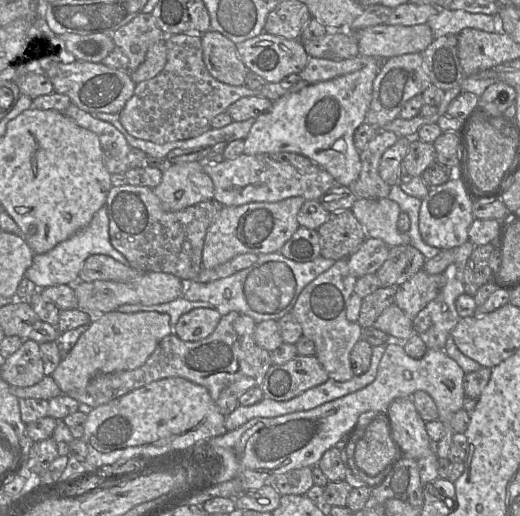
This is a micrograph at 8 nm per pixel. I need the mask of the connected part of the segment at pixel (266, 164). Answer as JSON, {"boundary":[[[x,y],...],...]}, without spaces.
{"boundary":[[[268,154],[247,155],[219,163],[203,163],[204,171],[214,184],[214,198],[224,206],[241,206],[251,202],[278,202],[300,196],[306,200],[318,200],[322,194],[336,185],[334,177],[325,169],[302,174],[294,166],[276,161]]]}

